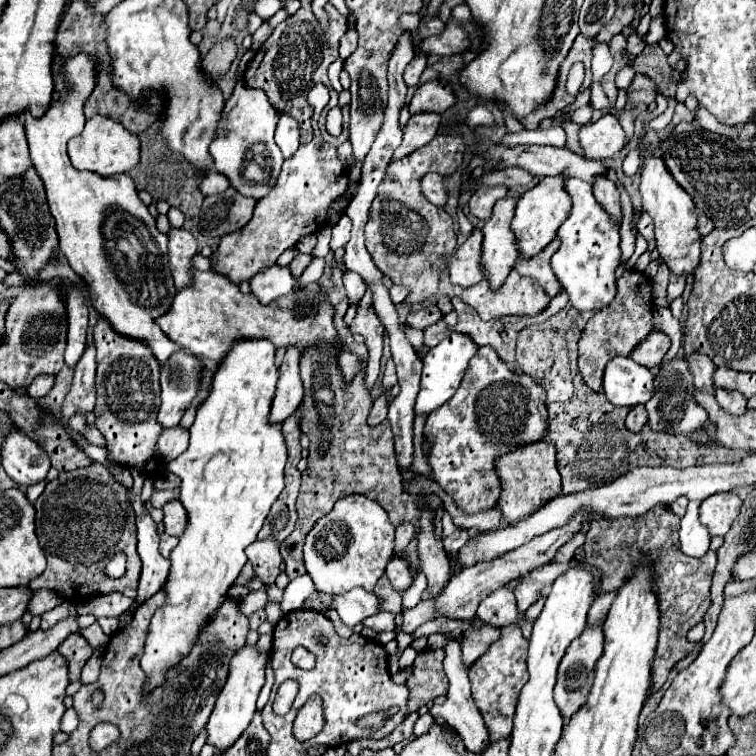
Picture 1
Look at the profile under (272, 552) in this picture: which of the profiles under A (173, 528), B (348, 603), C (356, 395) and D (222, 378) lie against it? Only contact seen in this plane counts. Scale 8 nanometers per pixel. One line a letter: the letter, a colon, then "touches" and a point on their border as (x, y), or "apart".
A: apart
B: apart
C: touches (280, 552)
D: touches (246, 547)

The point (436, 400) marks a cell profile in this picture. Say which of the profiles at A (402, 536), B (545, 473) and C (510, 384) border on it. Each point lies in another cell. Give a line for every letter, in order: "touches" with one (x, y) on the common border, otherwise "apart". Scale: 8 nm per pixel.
A: apart
B: apart
C: touches (458, 387)

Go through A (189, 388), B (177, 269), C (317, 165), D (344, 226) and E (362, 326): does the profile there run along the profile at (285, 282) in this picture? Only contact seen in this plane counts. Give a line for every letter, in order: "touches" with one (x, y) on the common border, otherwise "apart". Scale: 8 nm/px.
A: apart
B: apart
C: touches (260, 271)
D: apart
E: apart

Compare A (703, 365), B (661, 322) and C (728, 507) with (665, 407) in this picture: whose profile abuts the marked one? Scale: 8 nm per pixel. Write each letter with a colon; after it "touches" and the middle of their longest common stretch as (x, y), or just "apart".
A: touches (692, 373)
B: touches (669, 360)
C: apart

